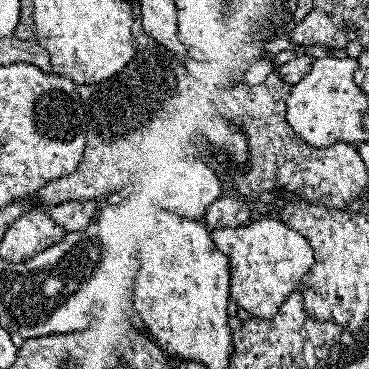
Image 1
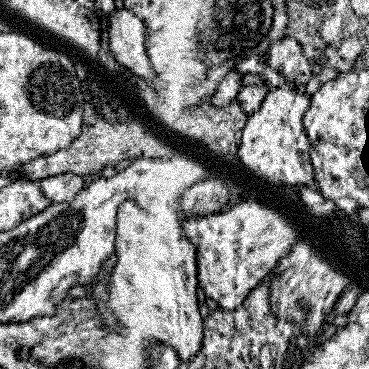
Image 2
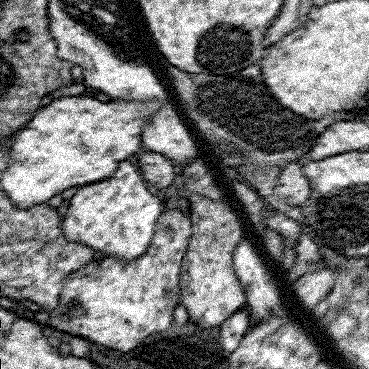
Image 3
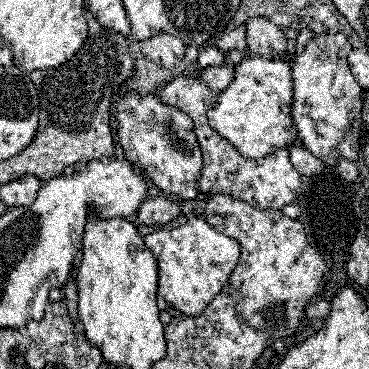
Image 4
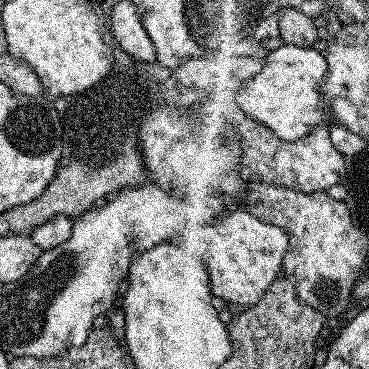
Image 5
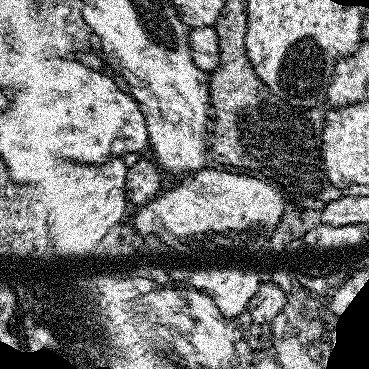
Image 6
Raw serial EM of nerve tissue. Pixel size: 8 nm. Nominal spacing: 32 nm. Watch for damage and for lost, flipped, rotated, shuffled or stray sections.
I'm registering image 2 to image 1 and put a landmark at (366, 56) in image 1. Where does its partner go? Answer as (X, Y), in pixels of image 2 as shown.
(321, 94)

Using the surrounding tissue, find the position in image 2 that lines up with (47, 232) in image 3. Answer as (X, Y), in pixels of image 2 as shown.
(227, 324)

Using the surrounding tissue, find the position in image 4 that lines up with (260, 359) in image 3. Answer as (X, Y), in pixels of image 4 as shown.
(336, 135)

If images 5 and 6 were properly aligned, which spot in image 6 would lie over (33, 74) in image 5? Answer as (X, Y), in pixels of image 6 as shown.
(353, 100)

